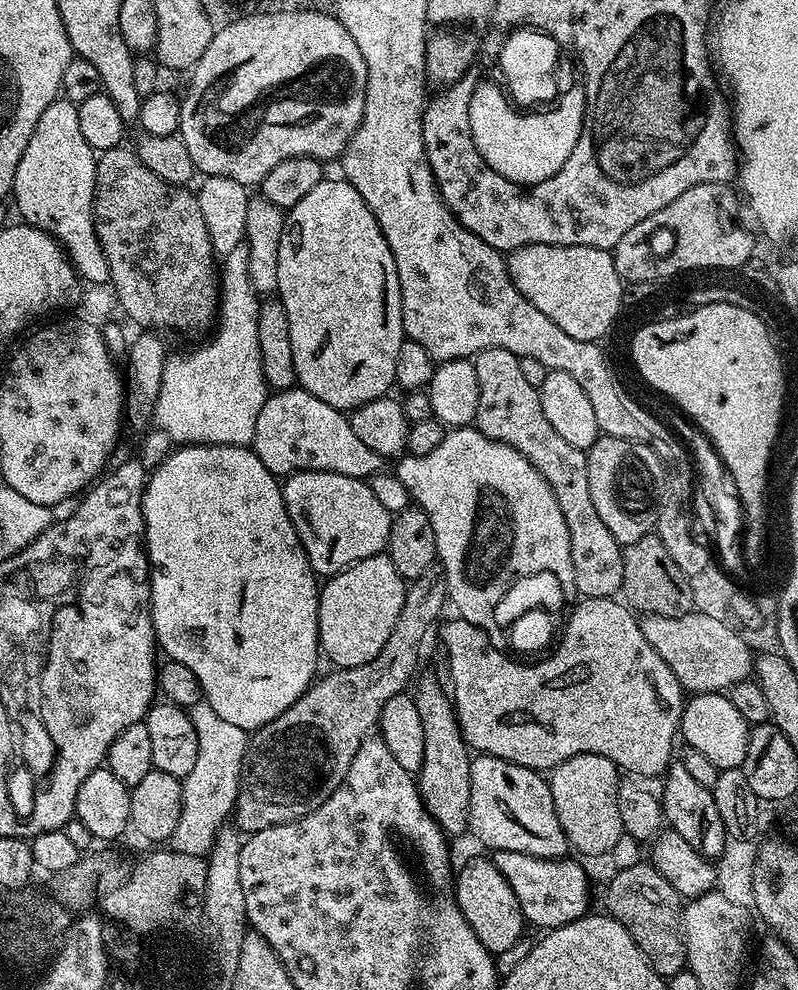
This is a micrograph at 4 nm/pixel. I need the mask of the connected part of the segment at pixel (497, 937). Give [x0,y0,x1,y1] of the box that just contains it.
[454,858,526,954]

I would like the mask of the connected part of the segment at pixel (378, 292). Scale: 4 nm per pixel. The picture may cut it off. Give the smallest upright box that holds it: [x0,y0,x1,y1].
[278,178,404,414]

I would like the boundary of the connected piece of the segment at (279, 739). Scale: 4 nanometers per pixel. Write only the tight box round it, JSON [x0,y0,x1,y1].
[234,568,448,833]

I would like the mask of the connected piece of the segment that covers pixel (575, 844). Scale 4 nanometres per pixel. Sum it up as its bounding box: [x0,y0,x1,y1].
[548,754,624,857]

